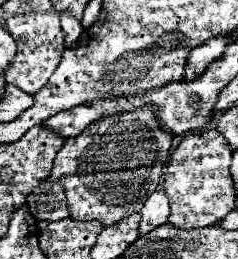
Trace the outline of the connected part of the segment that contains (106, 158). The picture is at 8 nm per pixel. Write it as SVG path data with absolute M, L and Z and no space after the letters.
M139 106L117 116L103 116L101 120L97 120L97 124L89 124L89 128L81 132L81 136L65 138L63 148L53 160L51 176L47 176L41 183L57 183L65 188L73 220L101 220L105 226L111 226L117 220L139 212L147 196L157 190L163 166L169 156L173 134L161 128L155 112L155 106Z

